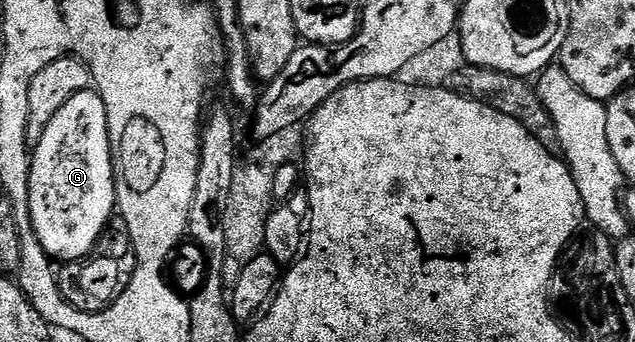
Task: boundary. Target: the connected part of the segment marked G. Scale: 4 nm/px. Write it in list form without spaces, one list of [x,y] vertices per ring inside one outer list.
[[[89,88],[72,96],[35,141],[32,162],[29,161],[27,169],[29,202],[26,212],[39,247],[53,261],[62,260],[64,264],[83,261],[92,252],[90,250],[97,247],[114,216],[118,184],[110,128],[101,93]]]

